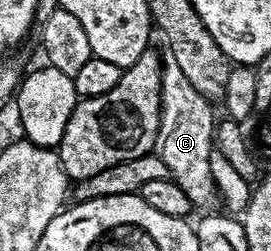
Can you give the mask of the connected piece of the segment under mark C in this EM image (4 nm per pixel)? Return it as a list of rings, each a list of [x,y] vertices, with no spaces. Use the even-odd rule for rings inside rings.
[[[169,54],[162,56],[162,113],[158,127],[156,154],[168,166],[170,176],[188,194],[191,205],[206,204],[215,199],[216,189],[210,173],[210,153],[215,143],[216,119],[211,101],[203,98],[184,78],[184,70],[176,66],[176,58]]]

